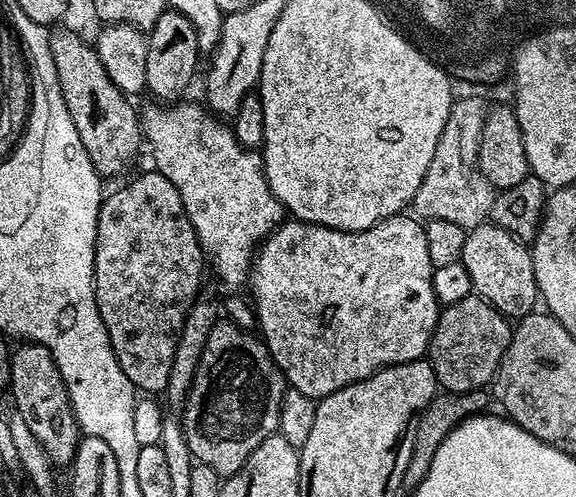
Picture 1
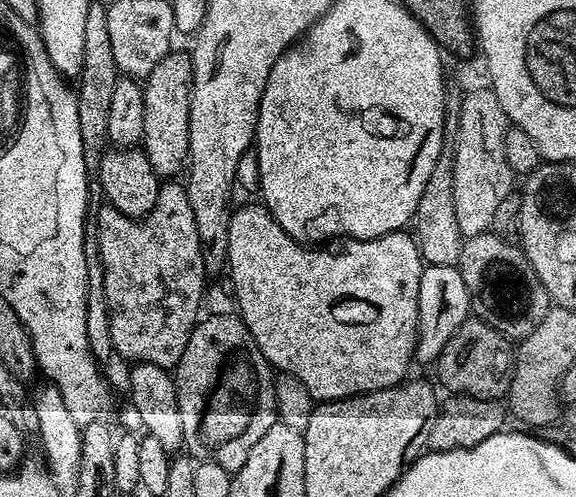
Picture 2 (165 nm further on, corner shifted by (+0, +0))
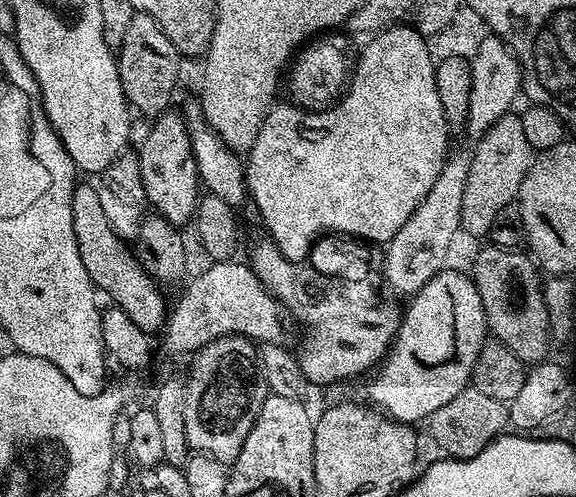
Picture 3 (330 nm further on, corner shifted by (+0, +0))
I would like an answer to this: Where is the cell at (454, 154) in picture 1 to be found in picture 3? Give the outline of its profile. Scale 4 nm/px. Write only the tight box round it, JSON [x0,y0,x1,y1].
[461,114,534,237]

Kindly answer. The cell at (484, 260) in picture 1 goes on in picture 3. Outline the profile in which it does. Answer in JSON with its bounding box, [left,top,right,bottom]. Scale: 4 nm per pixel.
[472,244,553,366]

